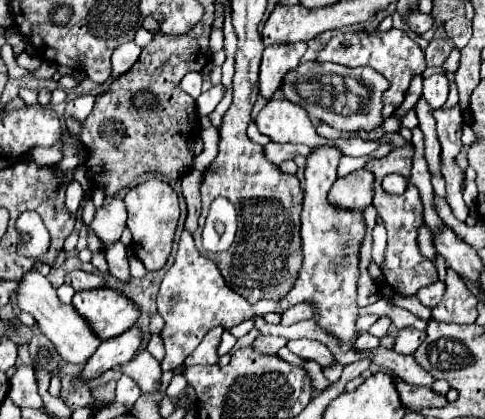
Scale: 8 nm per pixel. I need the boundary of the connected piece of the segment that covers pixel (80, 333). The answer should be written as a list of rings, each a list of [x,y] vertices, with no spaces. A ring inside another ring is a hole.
[[[28,273],[22,277],[16,293],[16,305],[36,319],[40,331],[48,337],[48,341],[54,345],[56,353],[64,361],[72,365],[82,365],[98,349],[100,339],[94,335],[94,331],[90,331],[90,325],[86,323],[86,319],[82,319],[82,315],[78,315],[78,311],[74,311],[72,305],[64,305],[56,297],[56,289],[50,285],[50,281],[44,275]]]

